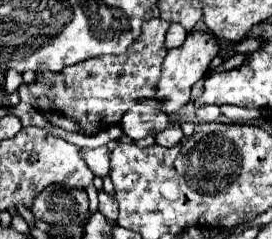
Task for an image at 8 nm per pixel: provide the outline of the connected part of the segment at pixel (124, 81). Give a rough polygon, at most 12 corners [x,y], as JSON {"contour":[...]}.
{"contour":[[142,25],[124,55],[38,73],[20,99],[52,101],[82,133],[154,97],[170,25]]}

